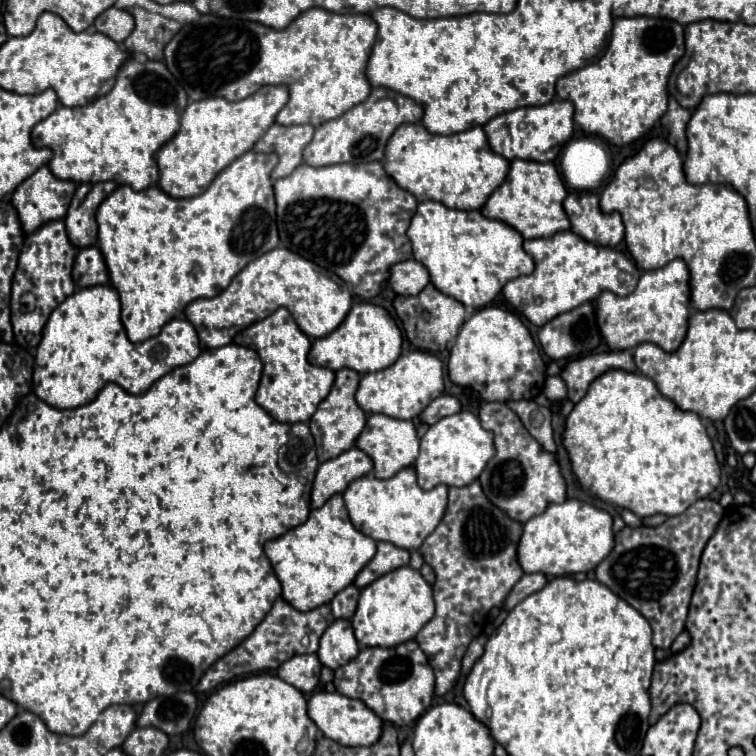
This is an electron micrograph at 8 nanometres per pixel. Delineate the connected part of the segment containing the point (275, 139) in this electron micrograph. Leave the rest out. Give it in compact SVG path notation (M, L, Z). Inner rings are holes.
M272 124L252 150L278 154L278 166L272 170L272 180L278 180L282 176L288 176L290 172L294 172L294 168L302 164L302 152L306 144L312 140L312 136L314 136L312 124L302 126Z

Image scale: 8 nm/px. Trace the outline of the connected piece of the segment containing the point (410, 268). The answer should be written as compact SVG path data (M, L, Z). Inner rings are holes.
M406 260L404 264L396 264L392 268L390 286L396 294L402 296L416 296L424 290L424 286L430 282L430 274L424 264L418 260Z

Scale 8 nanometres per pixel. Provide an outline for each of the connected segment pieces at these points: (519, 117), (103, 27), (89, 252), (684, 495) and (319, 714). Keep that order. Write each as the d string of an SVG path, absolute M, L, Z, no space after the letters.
M552 100L546 106L530 106L530 108L516 108L492 118L484 126L490 148L508 158L522 158L522 160L536 160L536 162L552 162L562 144L566 144L574 132L574 104L568 100Z
M112 6L96 18L94 28L116 42L124 42L126 36L134 30L134 18L128 10L120 10Z
M88 246L88 248L80 250L80 254L76 256L76 262L74 262L72 278L78 288L88 288L88 286L98 286L98 284L110 282L108 268L106 268L104 256L98 246Z
M610 370L592 382L588 394L574 406L566 420L564 446L582 488L640 518L652 514L678 516L696 500L712 494L720 484L720 464L700 416L680 410L670 398L658 392L648 376L636 372Z
M314 692L308 700L308 714L324 736L344 746L372 746L382 732L382 718L376 716L362 700L342 696L338 692Z

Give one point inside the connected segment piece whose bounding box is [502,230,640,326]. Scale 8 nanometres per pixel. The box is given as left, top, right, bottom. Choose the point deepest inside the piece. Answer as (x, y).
(570, 271)

